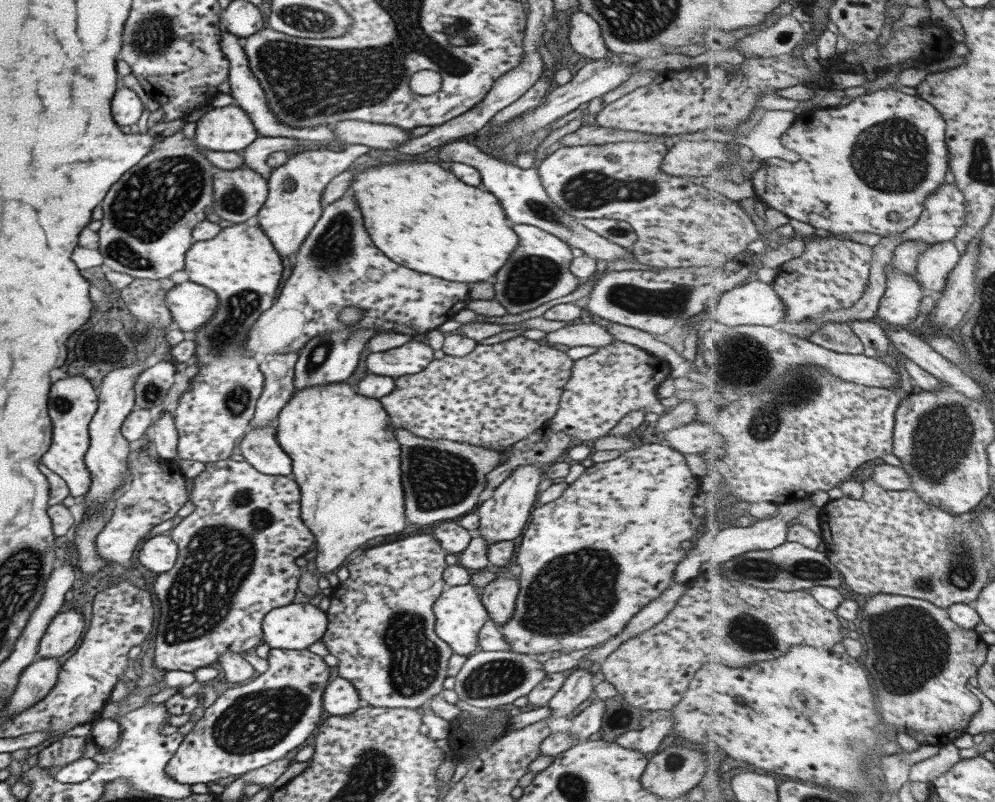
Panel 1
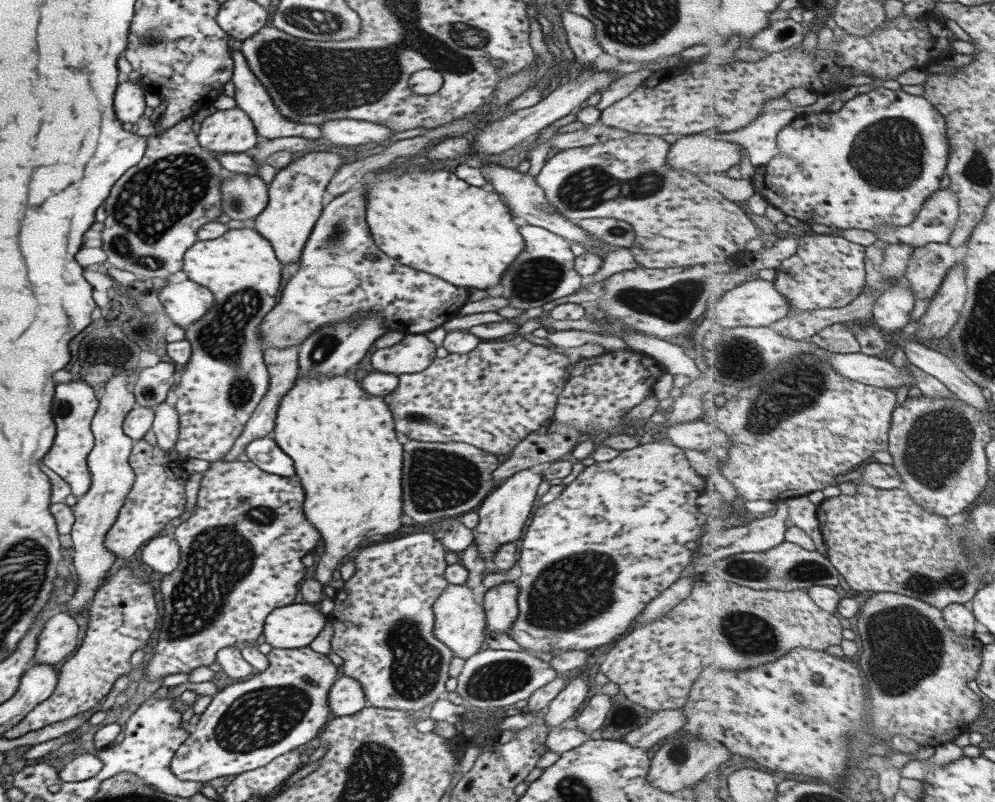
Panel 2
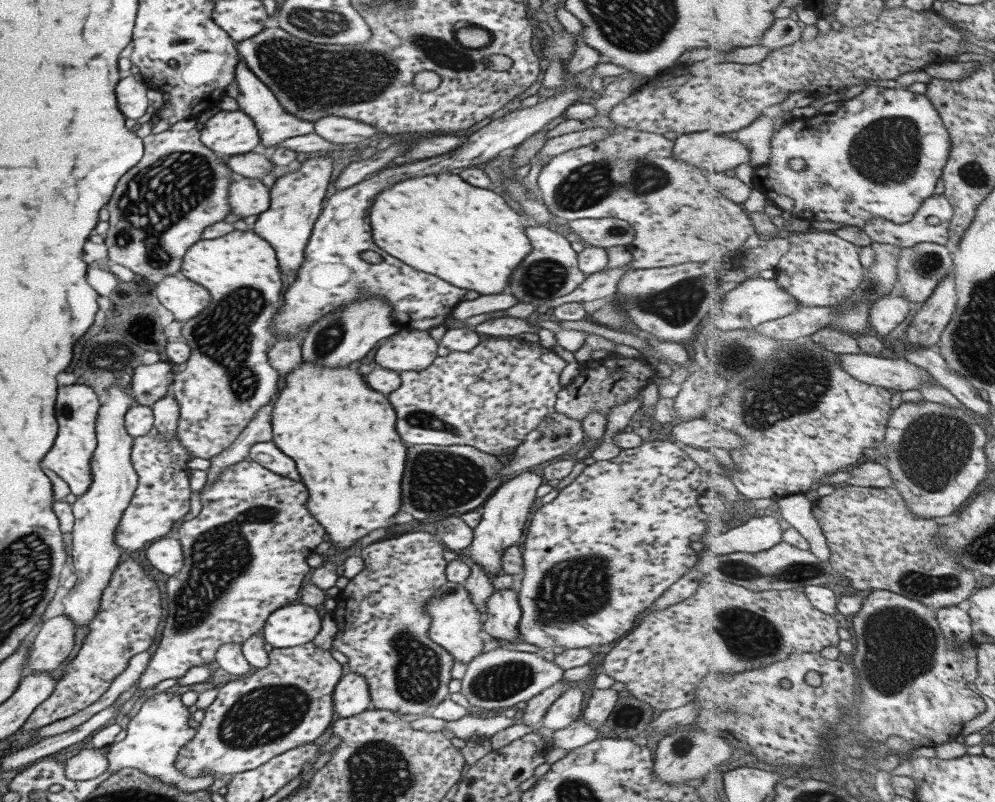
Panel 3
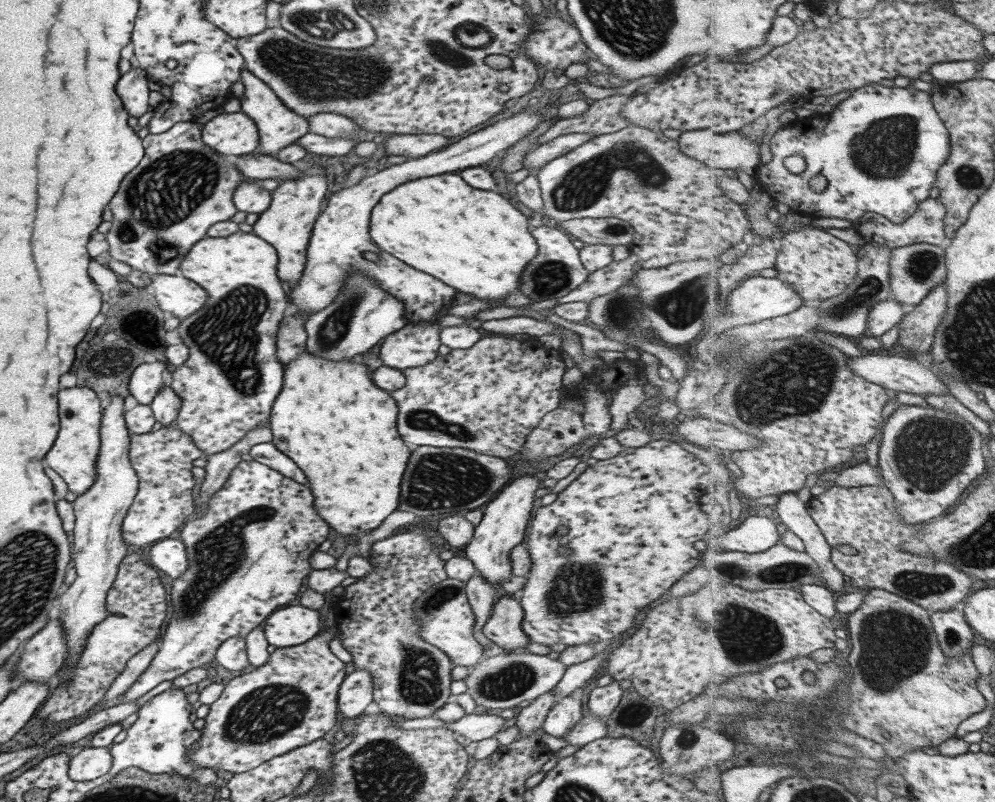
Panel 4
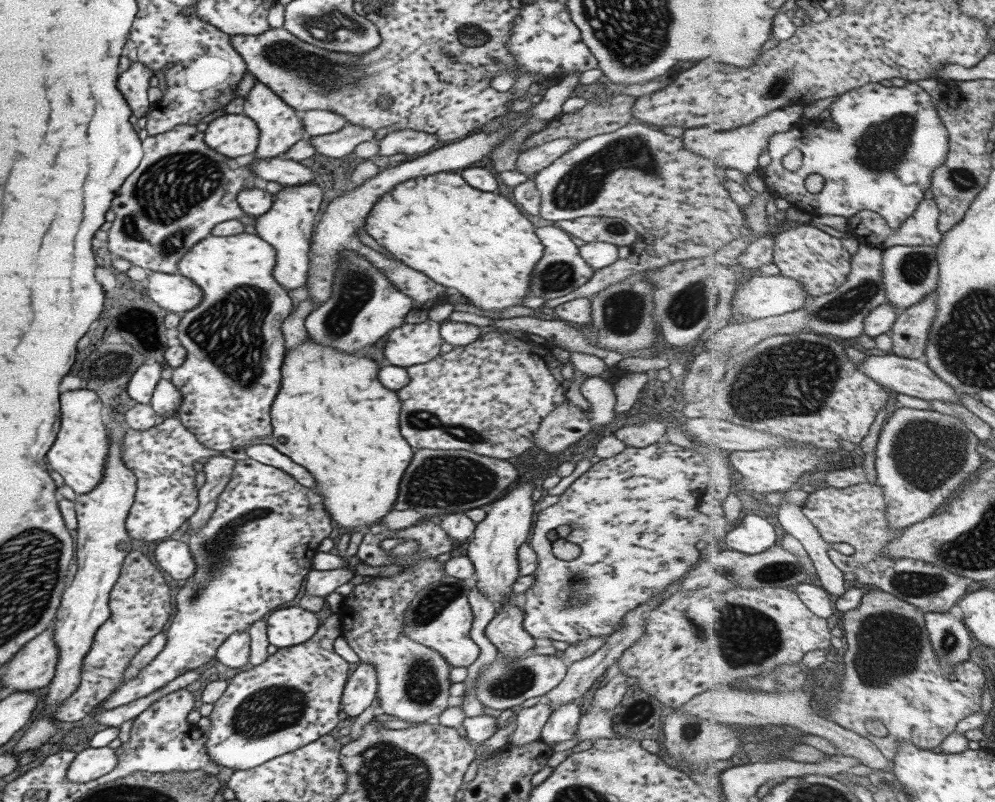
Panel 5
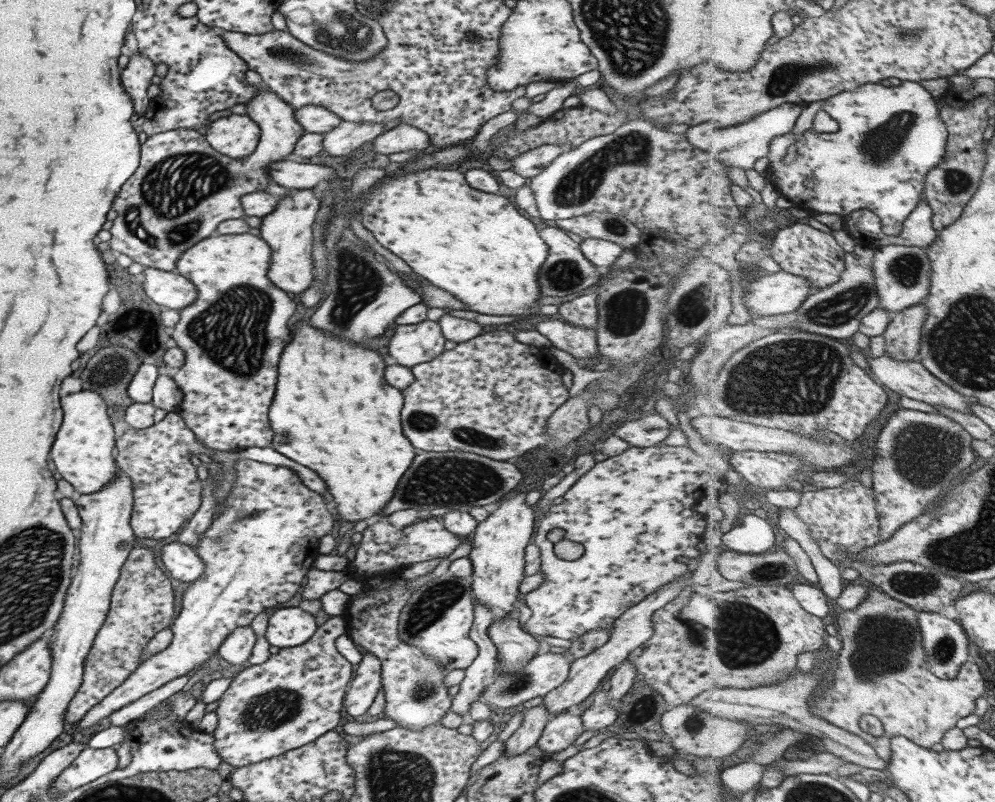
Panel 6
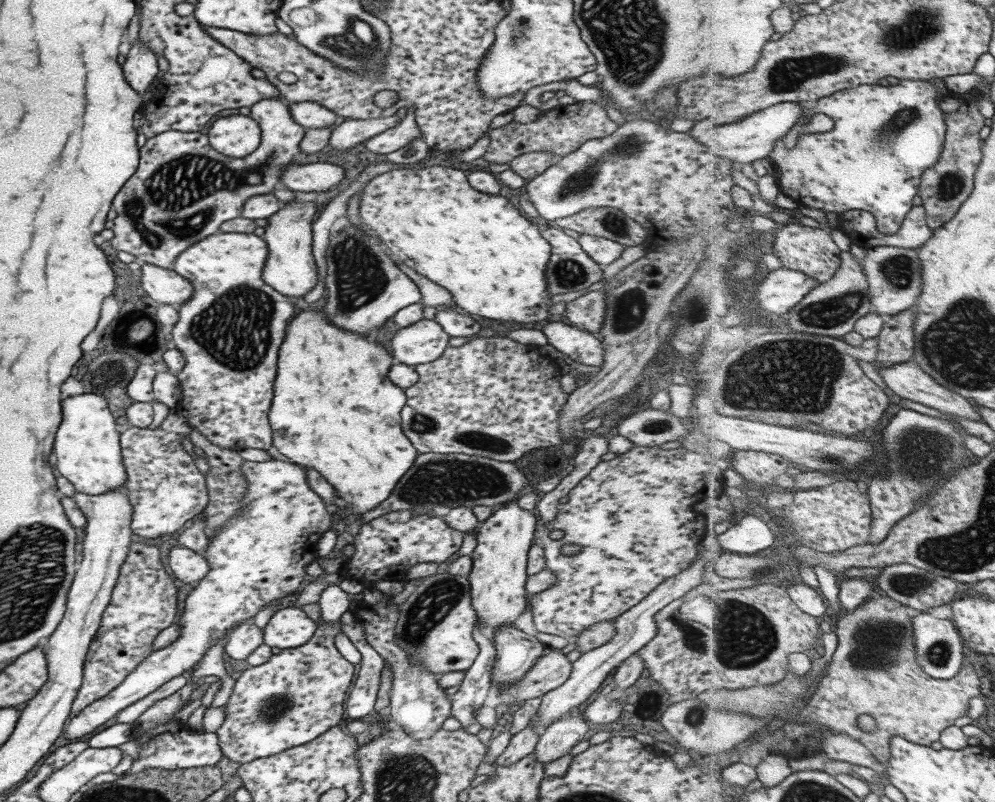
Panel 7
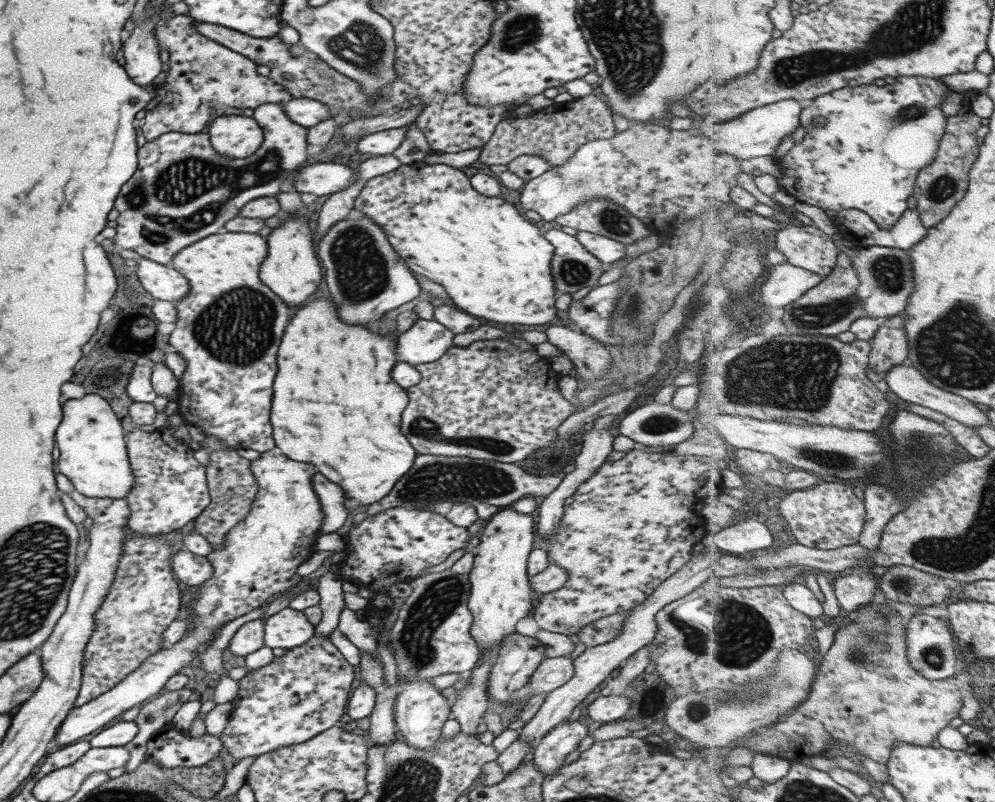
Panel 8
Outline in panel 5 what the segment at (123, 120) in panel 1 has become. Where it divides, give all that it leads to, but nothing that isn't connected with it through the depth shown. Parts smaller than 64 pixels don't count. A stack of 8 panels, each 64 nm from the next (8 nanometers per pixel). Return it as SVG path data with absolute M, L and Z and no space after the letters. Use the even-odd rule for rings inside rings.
M139 61L130 62L129 67L117 78L117 88L127 101L131 114L137 119L148 113L150 104L147 102L149 78L154 76L147 65Z

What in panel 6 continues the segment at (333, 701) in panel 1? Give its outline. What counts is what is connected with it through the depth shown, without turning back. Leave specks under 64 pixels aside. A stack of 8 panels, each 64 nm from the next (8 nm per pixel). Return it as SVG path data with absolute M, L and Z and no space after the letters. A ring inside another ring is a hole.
M362 654L342 700L347 718L365 714L379 689L381 689L379 659L373 654Z

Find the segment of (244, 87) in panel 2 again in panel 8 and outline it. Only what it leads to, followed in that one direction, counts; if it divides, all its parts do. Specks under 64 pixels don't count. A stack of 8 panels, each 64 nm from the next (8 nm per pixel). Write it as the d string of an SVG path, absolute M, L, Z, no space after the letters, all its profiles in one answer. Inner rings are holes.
M271 102L255 106L251 118L261 128L262 142L259 149L245 160L230 160L218 154L211 148L208 135L199 132L168 132L139 147L136 154L137 174L133 174L127 184L123 184L119 198L115 198L115 210L119 214L115 220L113 244L116 243L123 249L134 250L141 258L167 266L175 252L185 248L187 244L193 244L209 234L217 234L219 228L227 220L237 216L247 202L267 196L275 197L281 193L281 184L295 177L299 166L307 160L306 129L291 122L283 112L282 105Z

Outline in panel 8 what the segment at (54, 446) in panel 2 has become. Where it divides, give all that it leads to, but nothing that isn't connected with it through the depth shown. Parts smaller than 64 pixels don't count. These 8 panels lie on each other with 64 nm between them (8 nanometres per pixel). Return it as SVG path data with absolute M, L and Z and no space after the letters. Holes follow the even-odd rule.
M85 394L78 400L67 400L63 404L63 418L54 434L54 443L59 451L57 456L57 472L69 479L77 494L87 498L125 498L127 492L133 488L133 473L127 461L125 449L125 432L121 421L113 413L101 396Z

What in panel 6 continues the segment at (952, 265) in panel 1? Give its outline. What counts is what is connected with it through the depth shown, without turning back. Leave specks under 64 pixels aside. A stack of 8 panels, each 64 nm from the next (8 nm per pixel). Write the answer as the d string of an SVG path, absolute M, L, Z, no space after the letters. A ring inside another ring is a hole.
M883 246L875 250L872 272L877 288L874 292L879 296L880 308L892 314L919 305L931 293L931 258L928 248L921 246Z

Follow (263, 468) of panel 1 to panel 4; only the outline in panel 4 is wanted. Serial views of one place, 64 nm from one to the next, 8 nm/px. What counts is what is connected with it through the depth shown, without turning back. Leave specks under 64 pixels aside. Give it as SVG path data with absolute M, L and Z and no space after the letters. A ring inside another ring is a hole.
M259 443L249 448L246 456L248 459L263 463L265 466L281 473L287 478L291 478L299 484L307 485L307 477L301 469L283 453L279 452L273 444Z

